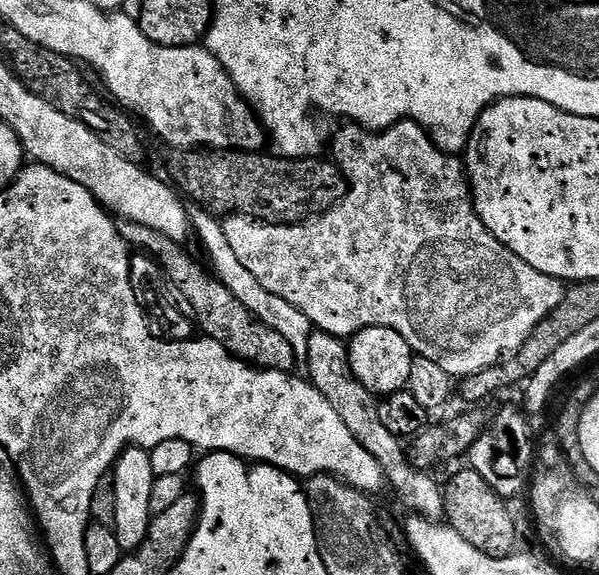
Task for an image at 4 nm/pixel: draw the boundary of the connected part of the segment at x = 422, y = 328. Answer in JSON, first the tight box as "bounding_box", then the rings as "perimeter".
{"bounding_box":[222,121,565,380],"perimeter":[[[401,121],[394,122],[388,130],[344,130],[337,140],[337,156],[343,167],[346,167],[347,174],[350,174],[356,185],[357,214],[351,218],[347,212],[335,210],[321,218],[319,222],[309,222],[299,228],[270,228],[266,222],[254,218],[246,218],[241,214],[232,214],[222,219],[226,239],[230,247],[236,253],[237,260],[257,276],[257,280],[269,292],[281,296],[281,300],[289,300],[293,308],[301,308],[305,316],[311,322],[312,327],[324,330],[335,338],[344,340],[350,339],[359,330],[380,326],[381,328],[392,329],[399,333],[411,346],[412,351],[421,357],[428,357],[434,364],[443,368],[452,379],[462,380],[471,374],[482,370],[492,370],[494,366],[500,365],[504,360],[517,353],[529,340],[531,333],[561,304],[565,293],[565,284],[559,278],[545,276],[545,272],[537,272],[537,268],[529,268],[521,256],[517,256],[505,244],[501,244],[488,232],[485,224],[479,219],[479,213],[475,210],[475,203],[471,197],[471,183],[465,169],[465,162],[462,157],[454,154],[445,154],[440,150],[435,141],[424,126],[415,122]]]}

